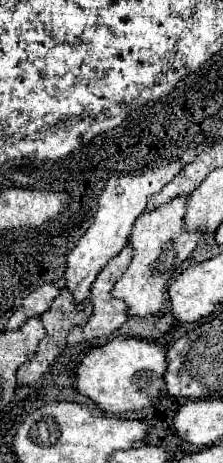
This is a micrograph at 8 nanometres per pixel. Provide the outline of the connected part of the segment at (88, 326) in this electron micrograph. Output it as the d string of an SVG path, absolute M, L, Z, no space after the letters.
M125 247L97 275L97 279L93 281L93 287L91 287L93 313L83 327L75 327L69 333L69 337L67 337L69 347L73 347L81 341L111 335L113 331L117 331L127 321L127 307L123 305L123 301L115 301L111 297L111 289L113 289L115 281L125 273L129 259L131 259L131 249Z

